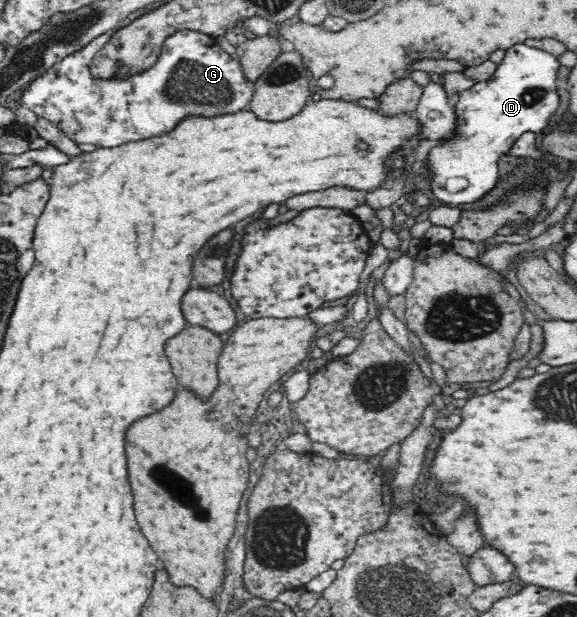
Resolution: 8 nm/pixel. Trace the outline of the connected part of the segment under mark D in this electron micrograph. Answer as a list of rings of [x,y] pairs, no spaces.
[[[519,43],[505,51],[501,63],[497,65],[495,73],[487,81],[477,82],[458,93],[458,101],[453,106],[455,108],[453,136],[439,141],[438,145],[429,151],[429,157],[425,161],[429,187],[435,199],[461,207],[481,200],[487,191],[495,187],[497,178],[499,178],[499,159],[508,158],[511,147],[519,141],[519,137],[525,131],[539,133],[549,123],[549,117],[557,111],[559,107],[555,84],[557,69],[559,69],[557,56],[548,51]]]

